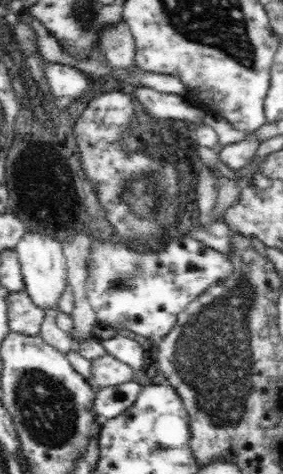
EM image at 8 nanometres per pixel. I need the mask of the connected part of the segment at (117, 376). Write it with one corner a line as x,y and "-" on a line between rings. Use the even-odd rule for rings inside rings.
108,354
91,362
91,382
99,389
135,381
134,375
130,366

